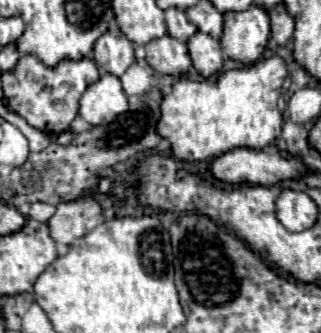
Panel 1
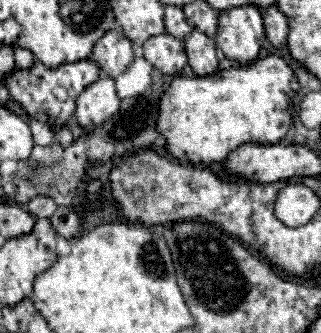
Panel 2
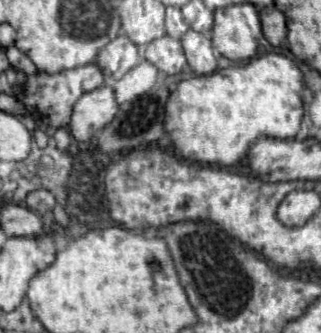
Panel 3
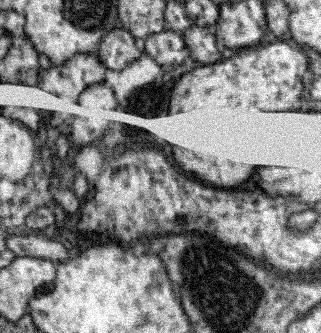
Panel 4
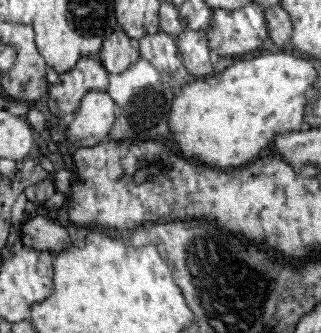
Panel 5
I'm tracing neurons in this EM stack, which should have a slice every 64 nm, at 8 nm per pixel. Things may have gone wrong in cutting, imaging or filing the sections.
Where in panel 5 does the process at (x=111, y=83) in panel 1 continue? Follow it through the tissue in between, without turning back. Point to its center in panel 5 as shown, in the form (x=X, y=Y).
(x=93, y=121)

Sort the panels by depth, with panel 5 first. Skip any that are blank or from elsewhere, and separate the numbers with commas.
5, 4, 3, 2, 1

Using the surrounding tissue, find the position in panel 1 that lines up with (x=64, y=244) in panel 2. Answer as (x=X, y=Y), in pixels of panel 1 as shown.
(x=64, y=244)

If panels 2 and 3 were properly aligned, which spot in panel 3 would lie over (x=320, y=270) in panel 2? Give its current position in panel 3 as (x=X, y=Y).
(x=315, y=271)

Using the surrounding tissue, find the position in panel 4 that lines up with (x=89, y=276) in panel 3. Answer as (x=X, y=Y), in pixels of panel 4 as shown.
(x=88, y=289)

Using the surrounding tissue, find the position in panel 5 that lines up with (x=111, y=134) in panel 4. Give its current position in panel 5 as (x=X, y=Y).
(x=110, y=134)

